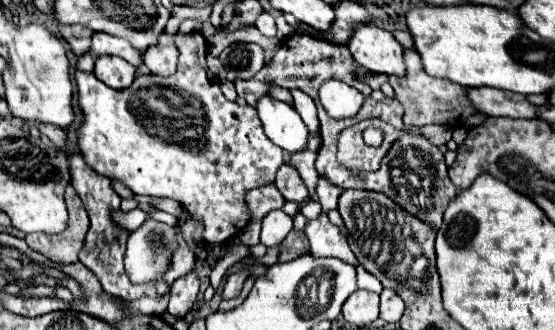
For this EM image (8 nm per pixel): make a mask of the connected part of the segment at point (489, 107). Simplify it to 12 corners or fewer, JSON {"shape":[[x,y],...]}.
{"shape":[[467,88],[487,116],[537,118],[535,106],[515,92]]}

